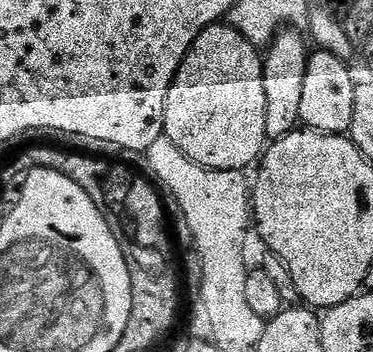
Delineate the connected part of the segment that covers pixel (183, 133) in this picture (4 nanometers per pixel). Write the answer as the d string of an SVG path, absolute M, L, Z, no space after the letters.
M216 23L197 35L169 87L169 95L165 99L163 132L168 141L173 142L189 159L193 159L193 163L206 169L243 171L246 165L254 166L260 160L267 137L261 53L230 24Z

